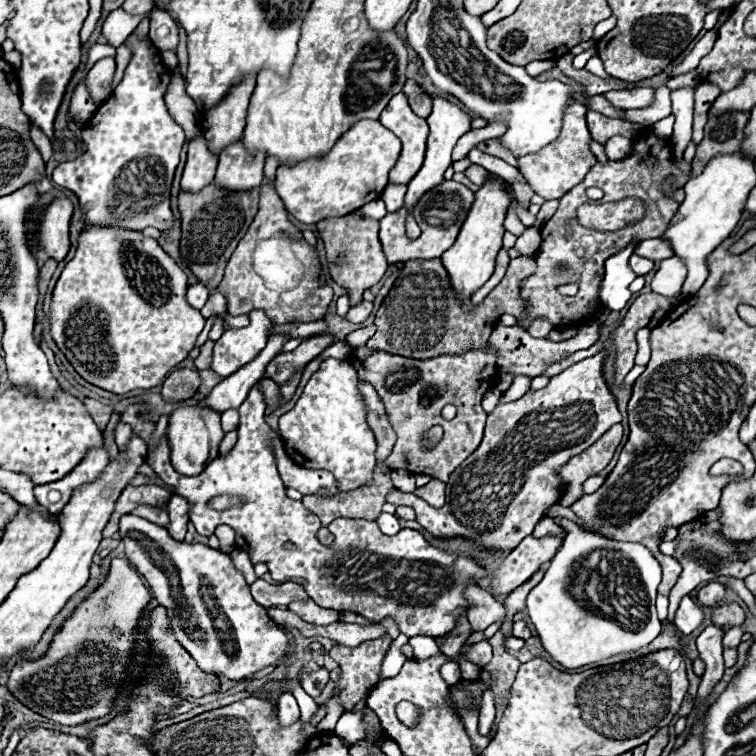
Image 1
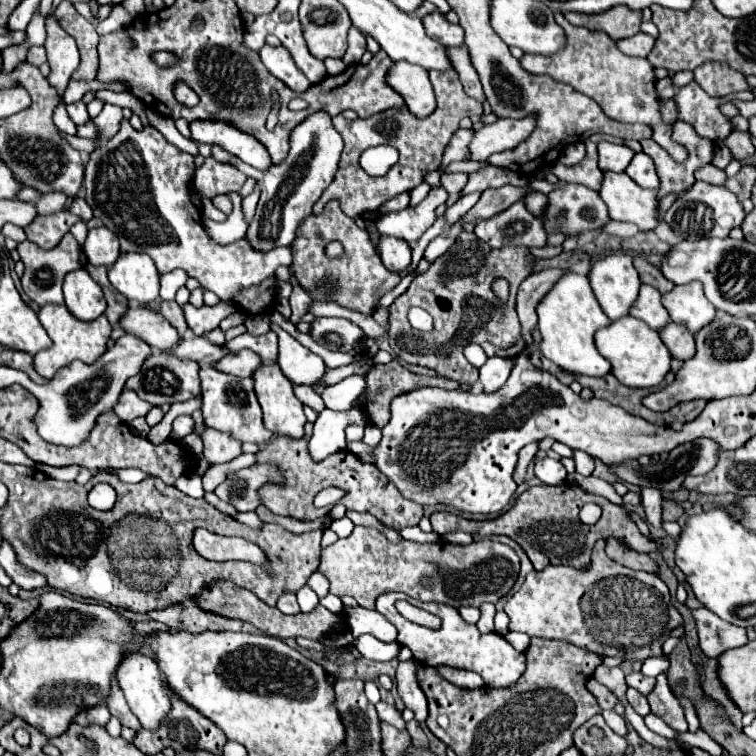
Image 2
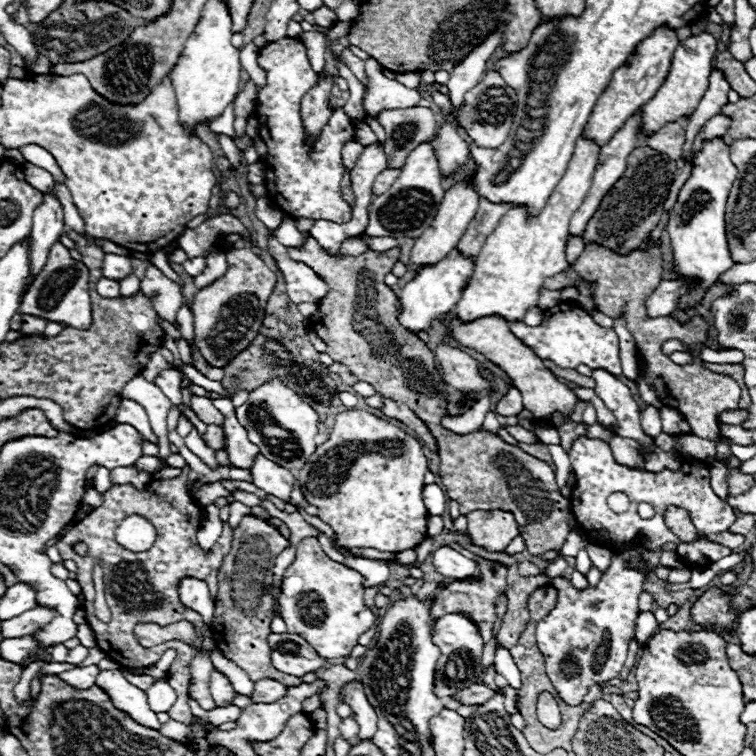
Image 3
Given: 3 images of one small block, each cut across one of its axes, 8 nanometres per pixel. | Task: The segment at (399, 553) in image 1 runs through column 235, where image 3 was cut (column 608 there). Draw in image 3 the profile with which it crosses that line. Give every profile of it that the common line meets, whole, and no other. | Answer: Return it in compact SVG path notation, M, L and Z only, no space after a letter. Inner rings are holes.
M580 436L574 440L572 448L570 448L570 462L576 474L576 486L572 490L570 496L570 504L572 504L572 514L578 522L578 526L584 532L596 530L596 528L606 528L612 536L612 546L614 550L628 550L628 548L636 548L638 538L642 548L654 550L660 548L668 542L676 544L676 552L678 556L688 564L688 566L708 566L724 556L730 556L730 548L720 546L720 544L712 544L706 540L694 540L690 544L682 544L676 540L676 536L666 528L664 520L662 520L662 510L668 508L670 504L684 508L692 522L696 524L700 534L718 534L718 532L726 532L730 528L730 524L736 520L736 512L732 510L732 506L728 506L728 502L720 500L712 488L710 488L710 478L694 478L694 476L686 476L682 472L670 472L670 470L662 470L658 474L646 472L646 470L630 470L624 468L620 464L616 464L610 446L602 440L590 440L586 436ZM612 492L624 492L630 498L630 510L626 514L616 514L608 508L606 498ZM640 502L646 502L650 506L654 506L656 516L652 520L642 520L636 512L636 506ZM660 510L660 512L658 512ZM642 532L646 536L642 536Z

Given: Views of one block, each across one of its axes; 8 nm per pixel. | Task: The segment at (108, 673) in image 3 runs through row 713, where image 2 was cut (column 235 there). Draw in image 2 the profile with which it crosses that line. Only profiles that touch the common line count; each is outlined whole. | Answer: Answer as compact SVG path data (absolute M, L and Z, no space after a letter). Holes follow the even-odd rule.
M194 120L190 122L190 132L194 140L204 144L218 144L258 170L268 170L272 166L266 146L252 134L238 130L228 120Z

